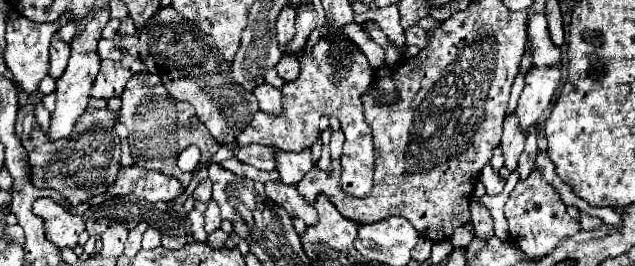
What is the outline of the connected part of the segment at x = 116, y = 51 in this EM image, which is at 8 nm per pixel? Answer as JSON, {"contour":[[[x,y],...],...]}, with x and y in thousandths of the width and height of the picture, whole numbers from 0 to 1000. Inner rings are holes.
{"contour":[[[159,147],[156,154],[156,214],[159,222],[175,222],[175,229],[187,229],[194,214],[194,192],[187,177],[181,177],[178,147]]]}

